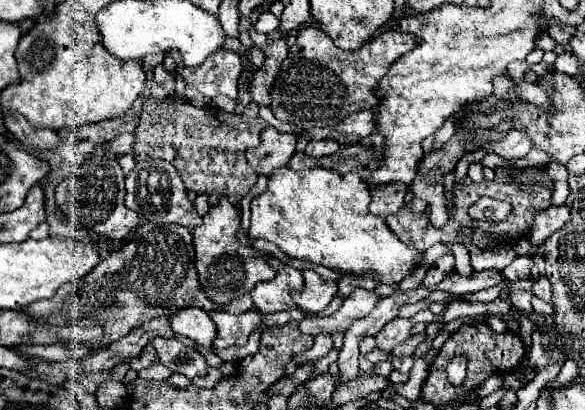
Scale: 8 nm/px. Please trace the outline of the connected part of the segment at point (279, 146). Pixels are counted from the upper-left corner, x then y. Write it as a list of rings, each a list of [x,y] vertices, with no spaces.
[[[270,126],[262,132],[260,140],[262,140],[260,146],[246,150],[246,160],[256,170],[256,174],[268,176],[268,174],[272,174],[274,168],[288,164],[288,160],[294,154],[294,148],[296,148],[296,136],[294,134],[278,134]]]

